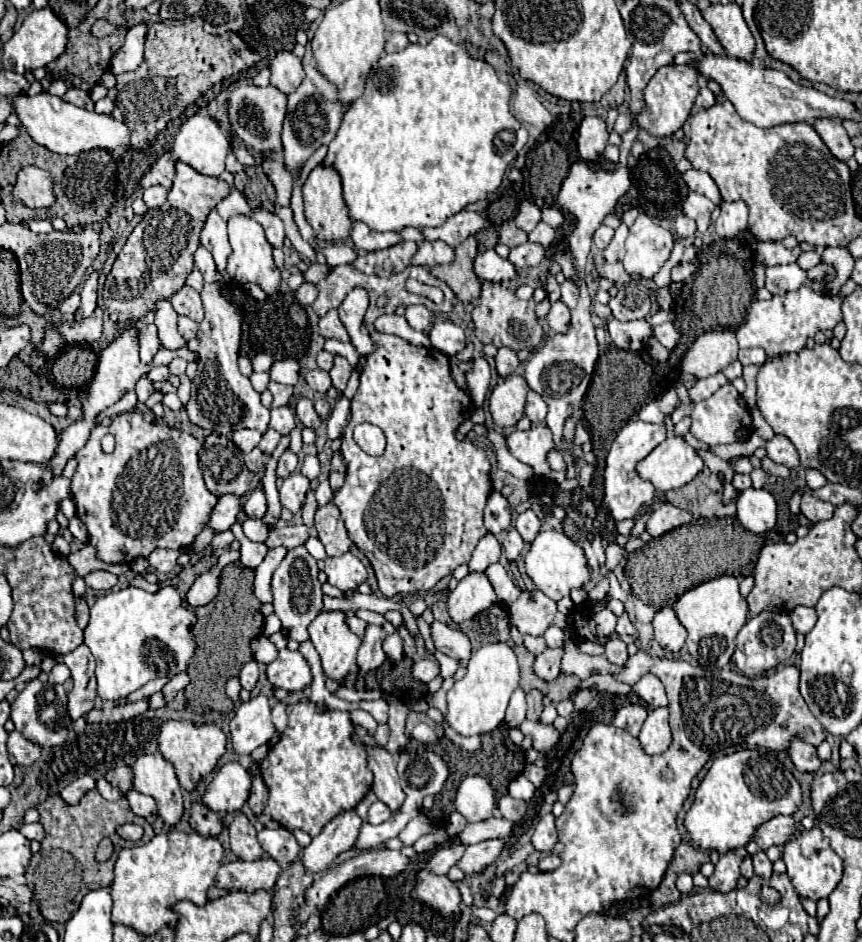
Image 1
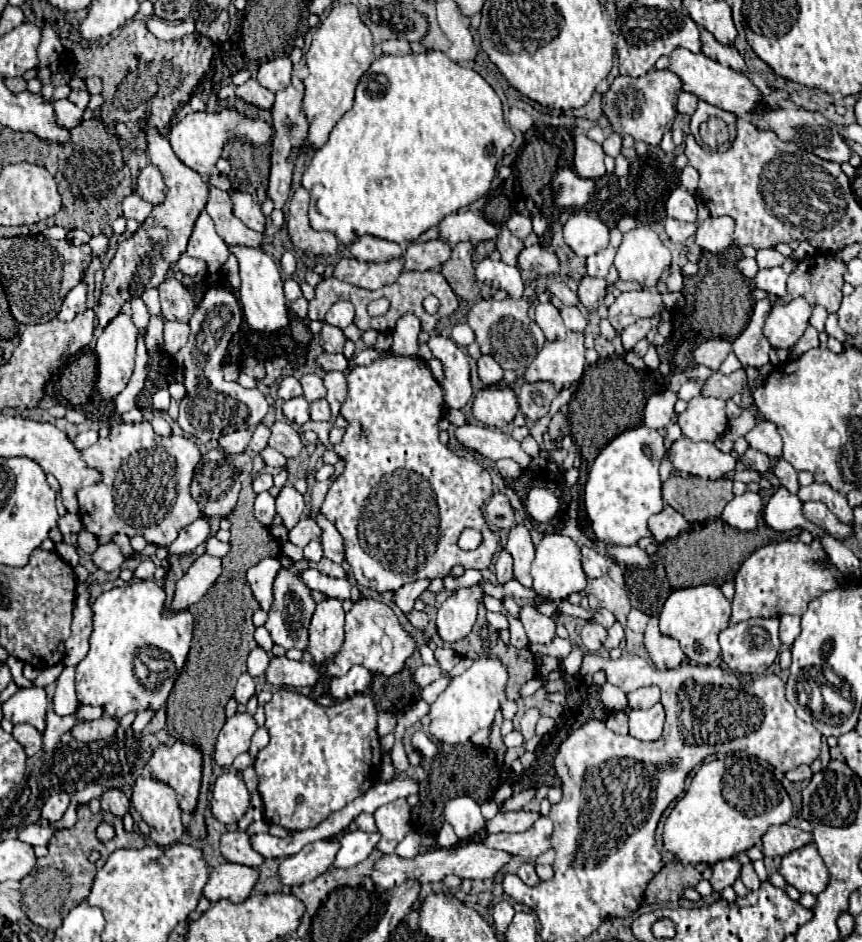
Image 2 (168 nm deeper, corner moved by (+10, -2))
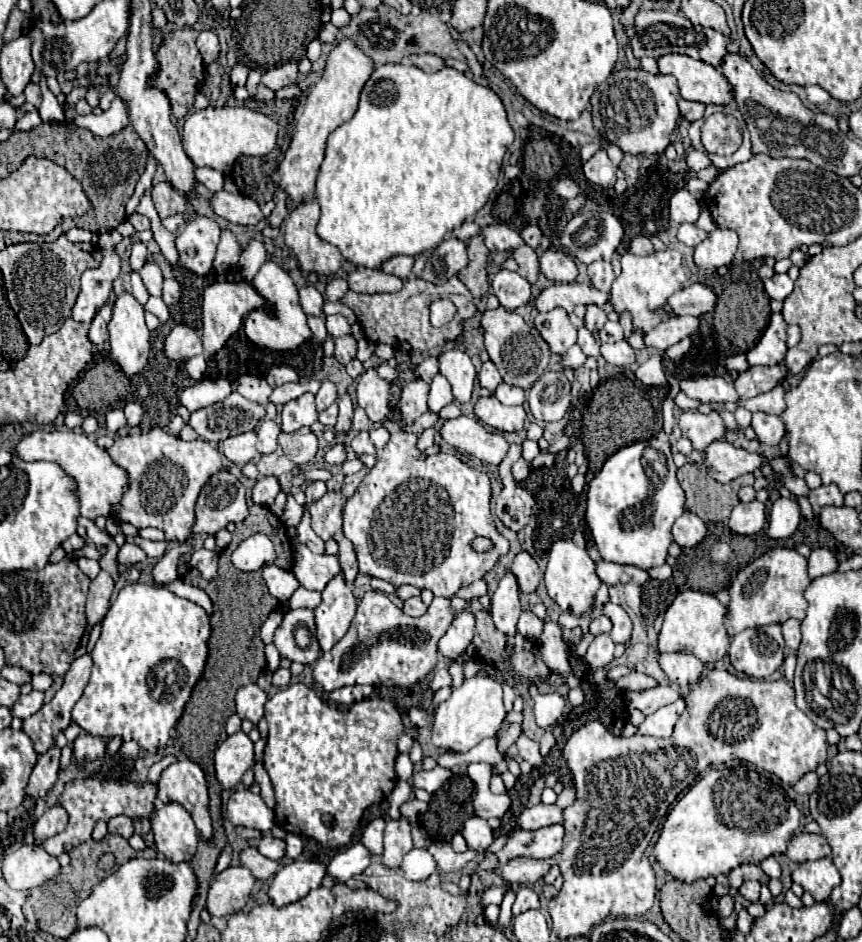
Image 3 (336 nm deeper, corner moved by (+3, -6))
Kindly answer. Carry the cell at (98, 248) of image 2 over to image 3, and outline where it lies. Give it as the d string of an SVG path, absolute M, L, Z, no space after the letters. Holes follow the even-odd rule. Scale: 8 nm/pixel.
M112 229L98 237L100 249L102 249L102 263L98 269L84 271L82 275L82 287L80 295L76 299L76 305L72 309L74 321L92 321L96 311L108 301L112 291L112 281L120 273L120 255L116 253L116 245L122 243L122 235Z

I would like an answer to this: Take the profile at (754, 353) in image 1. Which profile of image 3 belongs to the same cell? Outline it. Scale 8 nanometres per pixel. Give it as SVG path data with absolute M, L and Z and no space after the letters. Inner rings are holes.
M772 313L766 331L746 353L746 359L750 365L776 365L784 357L786 349L786 323L780 313Z

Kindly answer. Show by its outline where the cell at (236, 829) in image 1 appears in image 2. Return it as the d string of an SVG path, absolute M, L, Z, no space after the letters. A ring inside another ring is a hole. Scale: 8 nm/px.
M229 831L221 837L221 853L231 863L241 863L247 867L259 867L265 859L253 851L249 835L245 831Z

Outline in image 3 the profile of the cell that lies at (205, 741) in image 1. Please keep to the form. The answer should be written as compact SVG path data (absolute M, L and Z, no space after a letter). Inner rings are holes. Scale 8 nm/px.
M182 759L166 767L160 775L158 799L168 803L180 803L194 819L204 839L210 839L210 811L208 811L208 787L200 765L190 759Z

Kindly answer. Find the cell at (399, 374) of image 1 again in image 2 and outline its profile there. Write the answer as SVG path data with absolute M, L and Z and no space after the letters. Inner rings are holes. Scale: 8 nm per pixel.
M389 353L389 355L373 361L369 367L353 367L351 373L347 375L347 383L349 383L349 395L347 395L343 407L341 407L341 415L349 421L349 427L347 427L347 433L345 433L343 441L333 445L333 451L341 459L345 459L345 471L333 481L333 485L331 485L331 489L329 489L327 497L325 497L325 503L321 507L321 513L329 521L333 521L337 531L343 535L343 539L345 539L345 559L351 565L357 583L381 593L381 591L395 591L395 589L399 589L399 587L403 587L407 583L413 583L417 579L435 579L435 577L443 579L443 577L449 577L451 569L455 565L461 565L465 569L487 569L491 565L491 561L493 561L493 555L499 549L497 535L489 529L489 525L487 525L487 521L483 517L483 511L481 511L485 499L489 499L493 495L493 491L491 491L491 475L479 463L467 461L465 457L459 457L457 453L449 451L445 445L439 443L439 437L437 437L439 435L439 425L437 423L447 413L447 407L445 407L445 399L443 399L443 389L433 379L433 375L425 367L425 363L421 359L405 359L405 357L397 357L397 355ZM467 527L475 527L475 529L479 529L483 533L483 543L475 551L461 551L457 547L457 537Z

